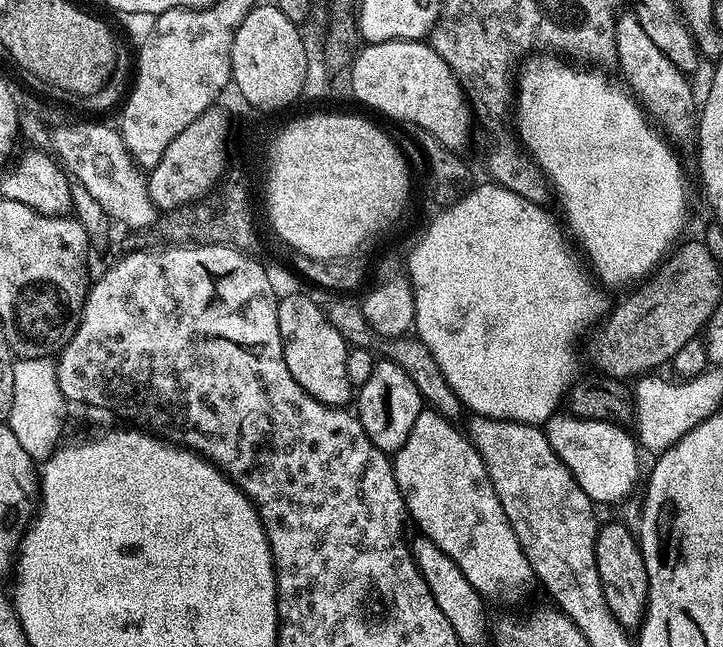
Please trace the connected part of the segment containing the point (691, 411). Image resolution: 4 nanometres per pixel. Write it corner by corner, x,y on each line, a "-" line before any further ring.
645,374
635,381
634,432
638,437
639,447
645,453
665,452
700,421
700,408
696,408
696,376
689,376
680,382
681,384
675,384
672,380
663,380
660,374

